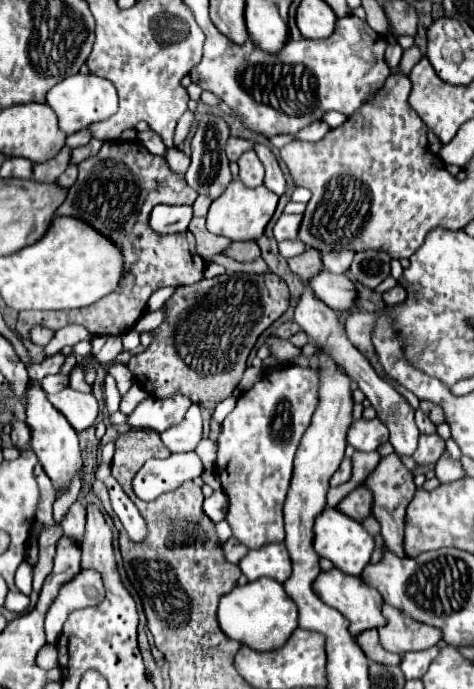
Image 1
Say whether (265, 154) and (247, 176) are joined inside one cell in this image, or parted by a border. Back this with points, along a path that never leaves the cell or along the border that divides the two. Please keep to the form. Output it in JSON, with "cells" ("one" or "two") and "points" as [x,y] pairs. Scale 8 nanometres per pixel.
{"cells":"two","points":[[253,149],[254,152],[258,155],[258,158],[262,161],[262,164],[265,168],[265,178],[263,185]]}

